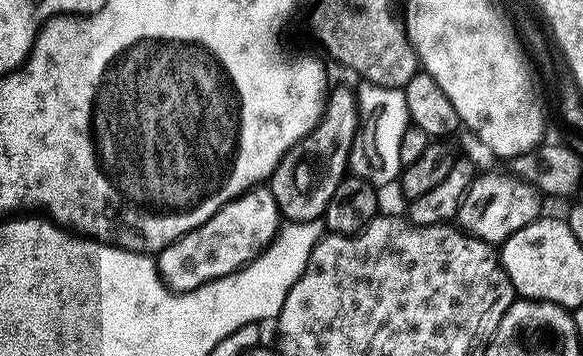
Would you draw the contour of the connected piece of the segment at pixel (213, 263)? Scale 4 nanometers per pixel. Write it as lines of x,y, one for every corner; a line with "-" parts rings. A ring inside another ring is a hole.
250,188
234,200
227,201
213,217
206,219
206,223
202,223
194,231
182,235
177,241
161,249
155,258
156,267
160,270
160,277
169,289
177,293
197,289
208,281
216,281
219,277
237,273
238,270
248,265
257,255
264,252
264,248
276,237
281,224
280,207
272,194
271,188

